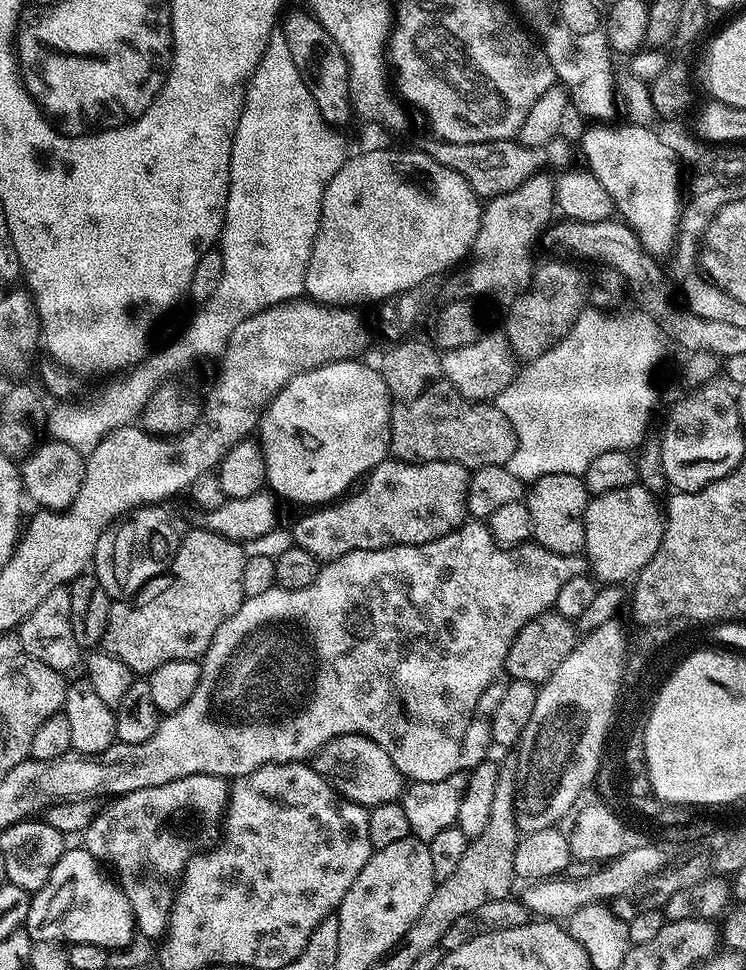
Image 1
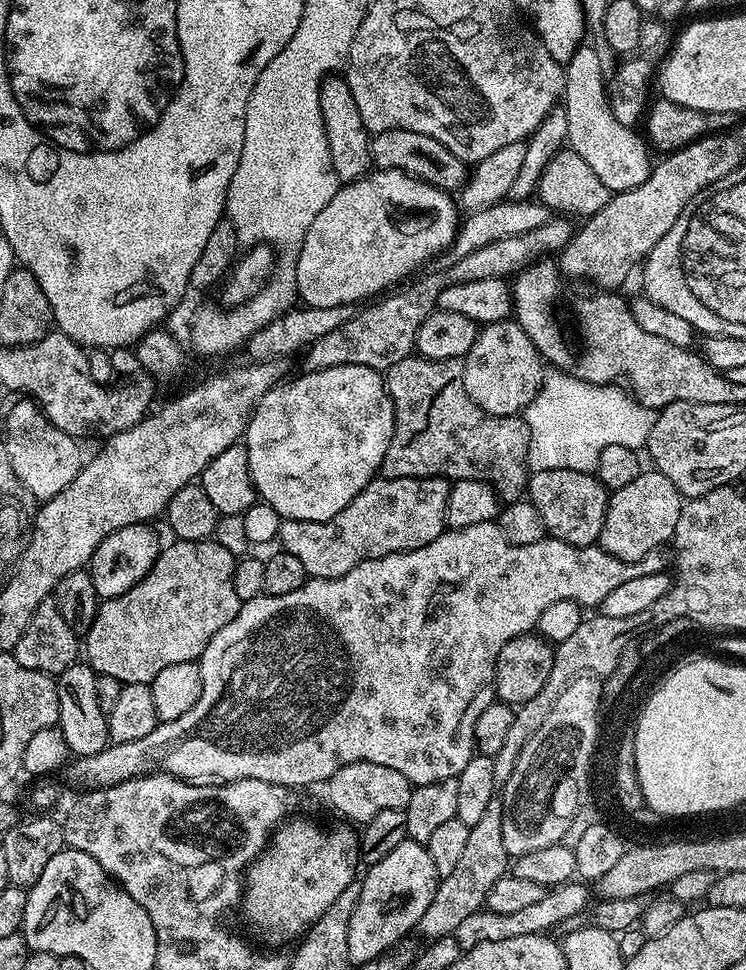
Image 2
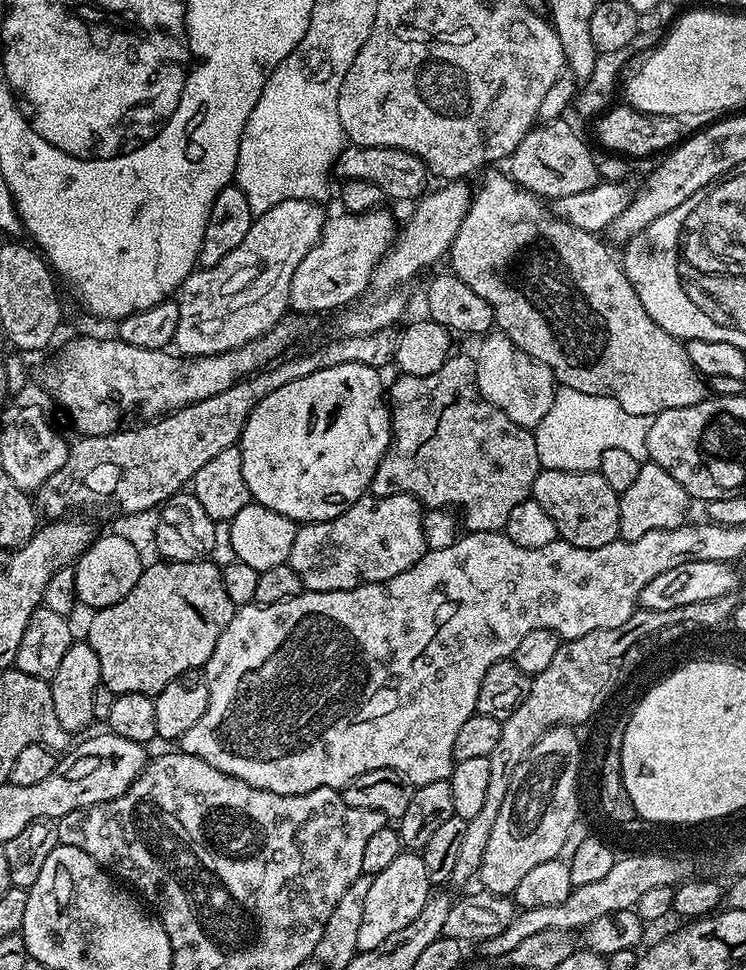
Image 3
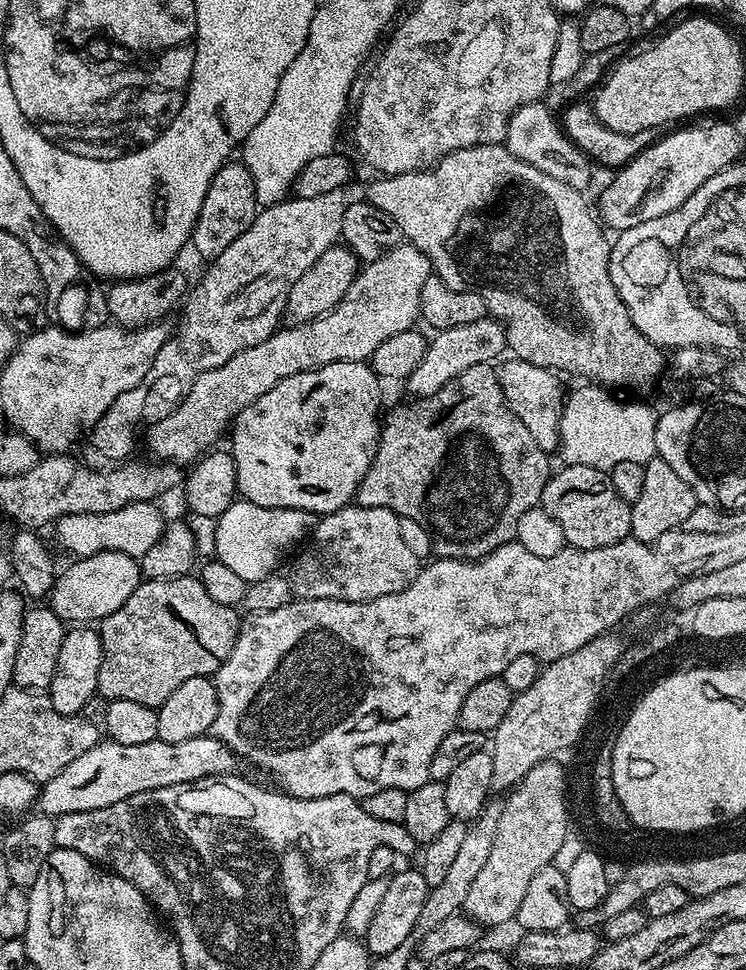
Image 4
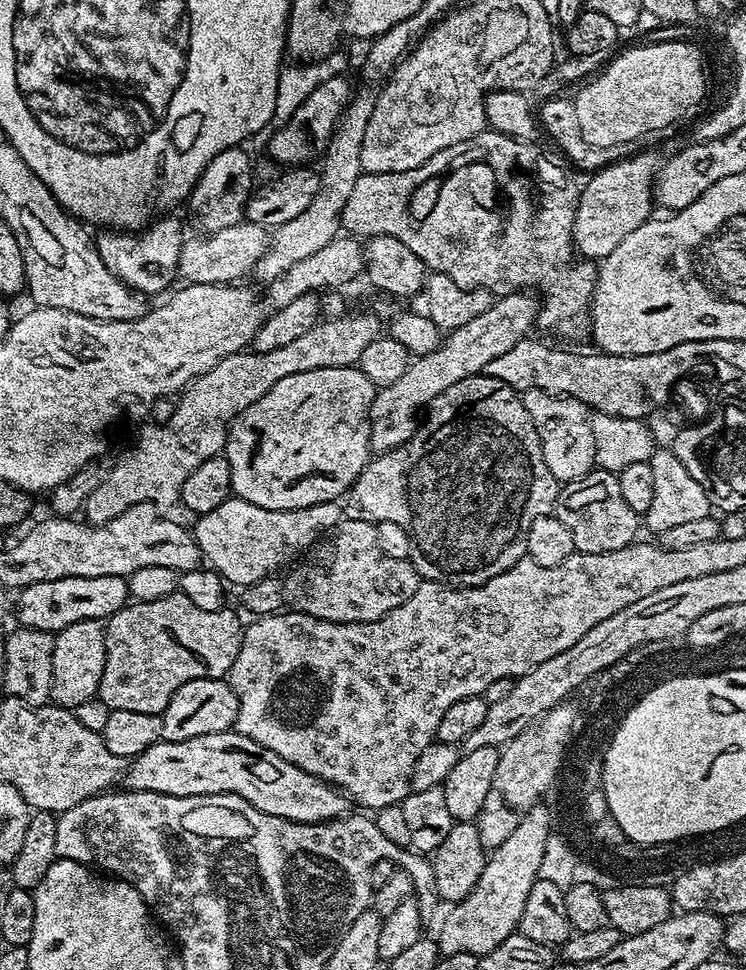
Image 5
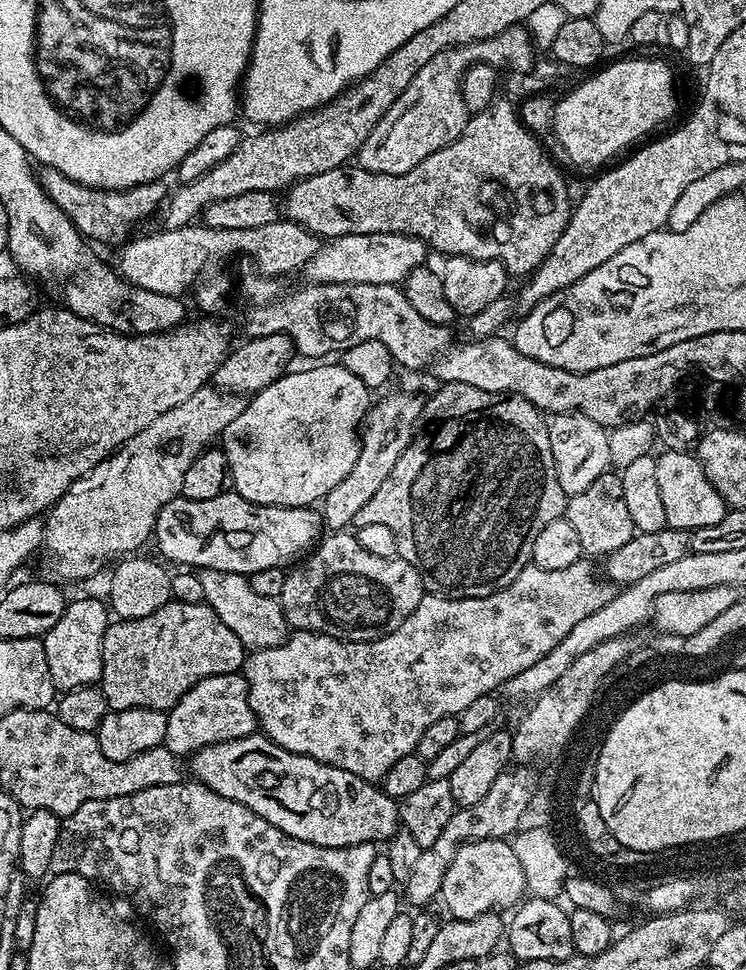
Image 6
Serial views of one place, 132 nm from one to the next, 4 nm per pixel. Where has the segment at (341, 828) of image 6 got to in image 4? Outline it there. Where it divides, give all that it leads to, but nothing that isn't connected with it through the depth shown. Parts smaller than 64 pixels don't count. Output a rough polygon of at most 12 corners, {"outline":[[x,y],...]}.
{"outline":[[211,734],[101,742],[43,781],[53,818],[235,773]]}

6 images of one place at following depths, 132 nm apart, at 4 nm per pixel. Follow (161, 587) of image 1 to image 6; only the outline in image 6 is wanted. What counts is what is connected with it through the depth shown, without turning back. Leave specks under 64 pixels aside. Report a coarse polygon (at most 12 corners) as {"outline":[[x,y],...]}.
{"outline":[[208,604],[109,623],[111,711],[167,712],[246,649]]}

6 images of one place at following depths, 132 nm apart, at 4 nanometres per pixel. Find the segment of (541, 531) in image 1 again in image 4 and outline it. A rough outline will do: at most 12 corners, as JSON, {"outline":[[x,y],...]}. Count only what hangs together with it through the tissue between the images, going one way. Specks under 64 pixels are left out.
{"outline":[[569,464],[539,507],[564,543],[594,550],[629,539],[632,506],[611,475]]}

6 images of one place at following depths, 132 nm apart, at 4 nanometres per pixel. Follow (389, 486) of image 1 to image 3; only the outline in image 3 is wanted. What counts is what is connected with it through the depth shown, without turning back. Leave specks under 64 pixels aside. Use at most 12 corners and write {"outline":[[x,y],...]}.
{"outline":[[366,494],[301,523],[287,563],[309,592],[398,578],[429,551],[425,509]]}

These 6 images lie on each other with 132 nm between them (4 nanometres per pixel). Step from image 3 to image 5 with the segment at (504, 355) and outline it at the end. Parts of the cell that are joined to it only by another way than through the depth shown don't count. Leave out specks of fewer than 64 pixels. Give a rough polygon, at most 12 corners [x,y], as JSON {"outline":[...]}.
{"outline":[[522,393],[556,480],[597,467],[590,410],[578,398]]}

